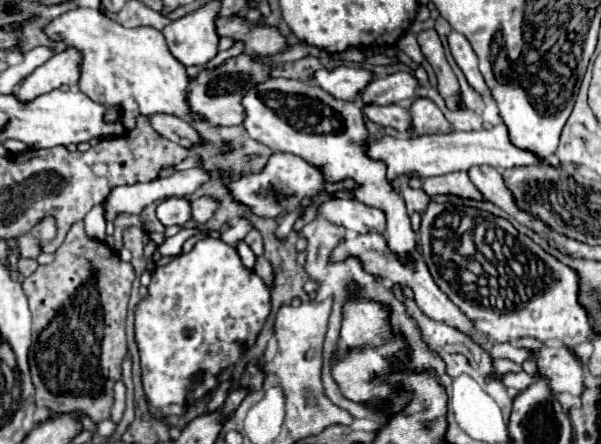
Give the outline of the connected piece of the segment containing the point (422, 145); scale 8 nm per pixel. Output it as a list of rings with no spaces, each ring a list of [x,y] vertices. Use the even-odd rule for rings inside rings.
[[[504,123],[492,127],[490,131],[486,131],[486,129],[450,131],[450,133],[422,135],[418,139],[382,137],[380,141],[370,141],[368,155],[372,159],[382,159],[388,165],[388,179],[392,179],[394,175],[404,175],[404,173],[418,173],[420,179],[426,179],[426,177],[434,177],[434,175],[446,175],[452,171],[468,171],[474,165],[490,165],[496,169],[508,169],[508,167],[542,163],[534,153],[522,151],[512,145]]]

